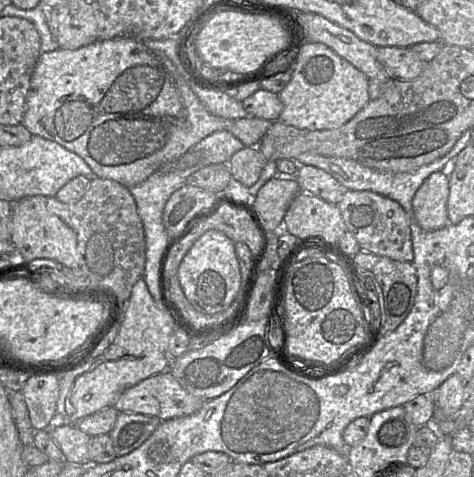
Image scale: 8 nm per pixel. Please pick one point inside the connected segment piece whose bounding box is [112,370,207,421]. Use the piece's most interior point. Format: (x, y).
(162, 396)

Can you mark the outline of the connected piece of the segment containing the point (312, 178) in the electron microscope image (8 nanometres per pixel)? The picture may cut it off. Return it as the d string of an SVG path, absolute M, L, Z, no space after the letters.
M298 165L297 182L300 191L335 205L341 201L346 191L330 174L315 166Z

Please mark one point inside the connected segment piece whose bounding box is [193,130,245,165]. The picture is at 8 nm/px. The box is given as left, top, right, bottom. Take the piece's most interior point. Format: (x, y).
(218, 147)

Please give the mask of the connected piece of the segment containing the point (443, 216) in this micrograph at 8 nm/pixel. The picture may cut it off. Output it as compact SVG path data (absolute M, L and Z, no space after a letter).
M433 172L424 180L412 200L414 217L422 229L434 231L450 224L448 197L449 179L443 172Z

